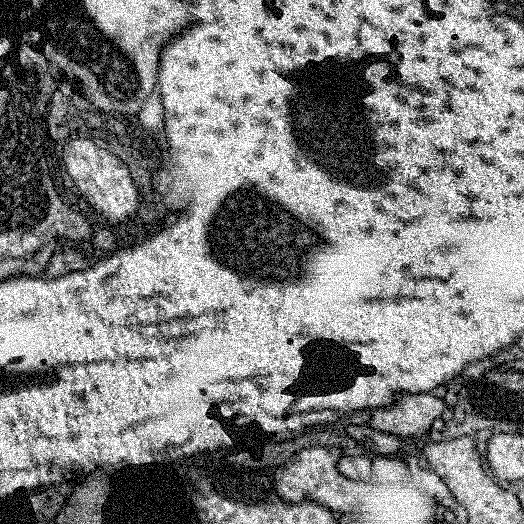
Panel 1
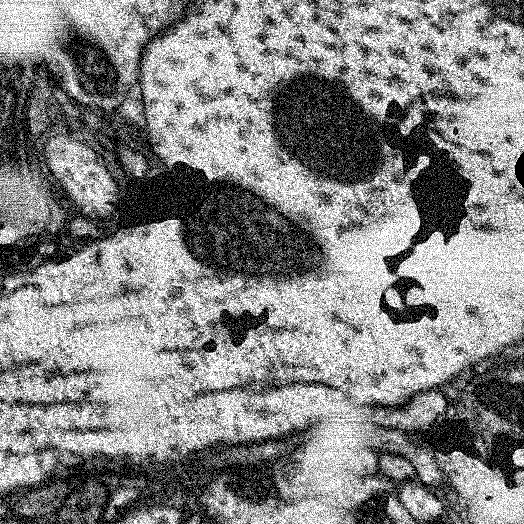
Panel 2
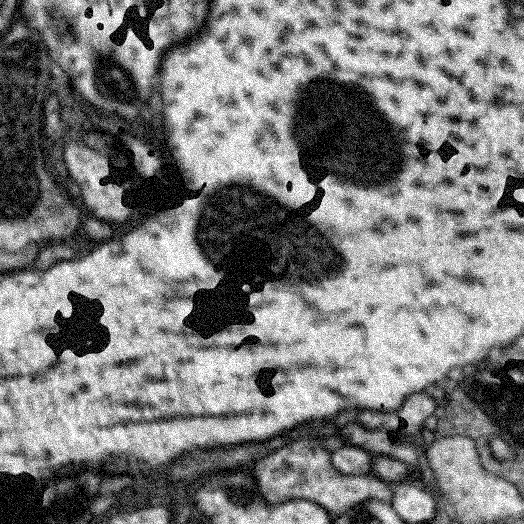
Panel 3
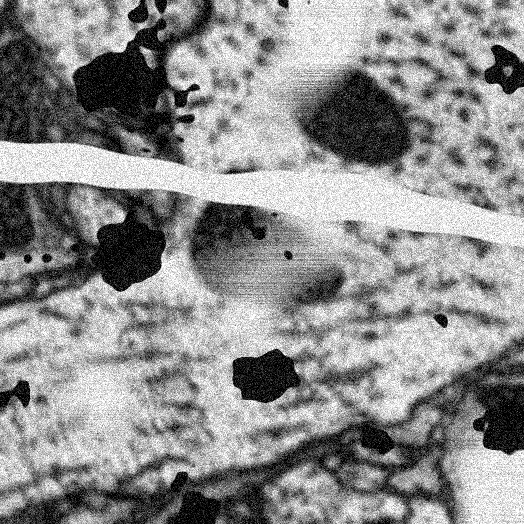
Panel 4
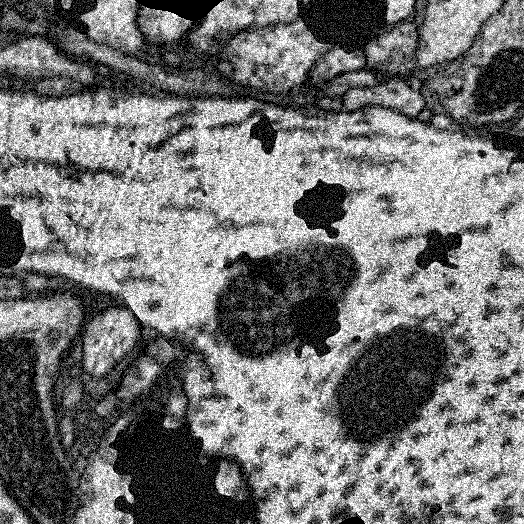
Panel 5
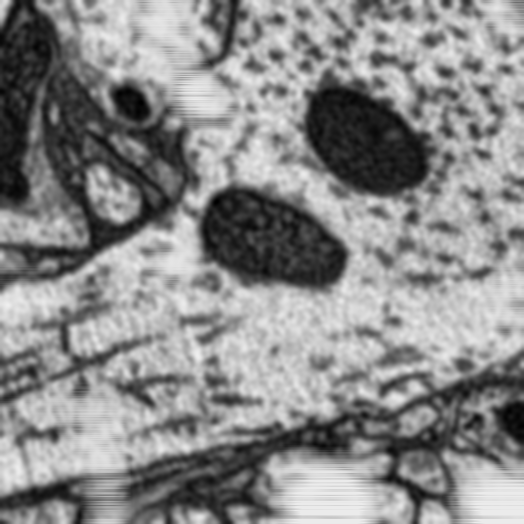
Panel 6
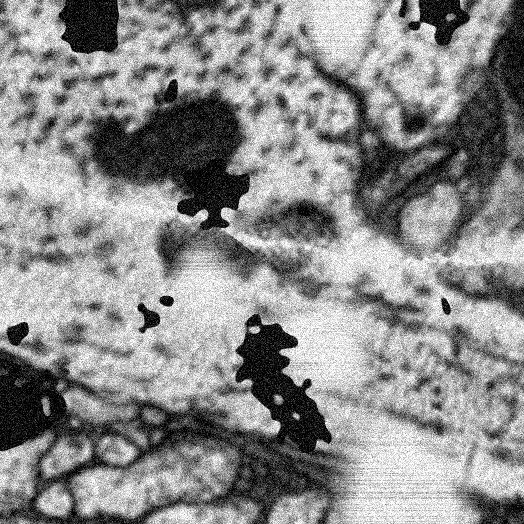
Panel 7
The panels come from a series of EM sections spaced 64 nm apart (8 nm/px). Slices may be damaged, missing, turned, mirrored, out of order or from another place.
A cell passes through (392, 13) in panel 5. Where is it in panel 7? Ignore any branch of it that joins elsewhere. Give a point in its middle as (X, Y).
(56, 501)

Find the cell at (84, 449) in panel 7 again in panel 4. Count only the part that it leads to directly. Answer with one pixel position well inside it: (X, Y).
(423, 478)

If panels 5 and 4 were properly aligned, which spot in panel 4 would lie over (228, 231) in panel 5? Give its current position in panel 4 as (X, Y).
(223, 338)

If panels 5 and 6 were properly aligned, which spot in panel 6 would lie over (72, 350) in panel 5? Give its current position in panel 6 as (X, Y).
(72, 189)

